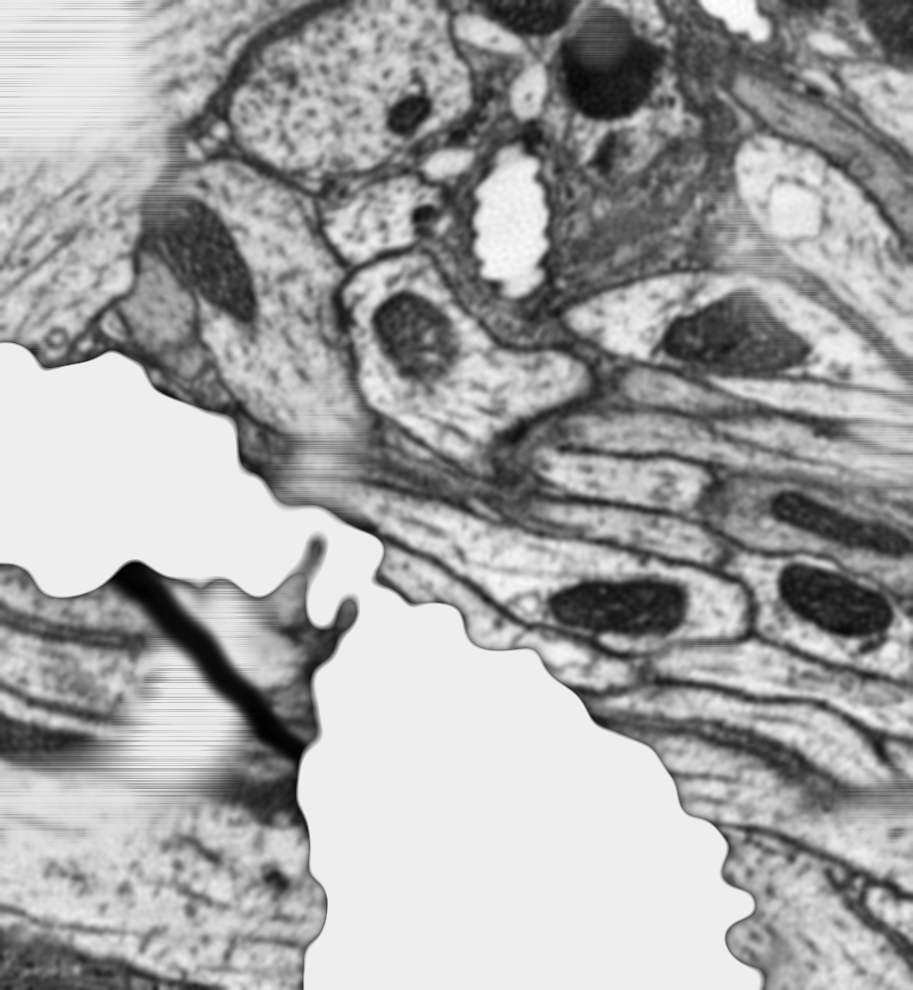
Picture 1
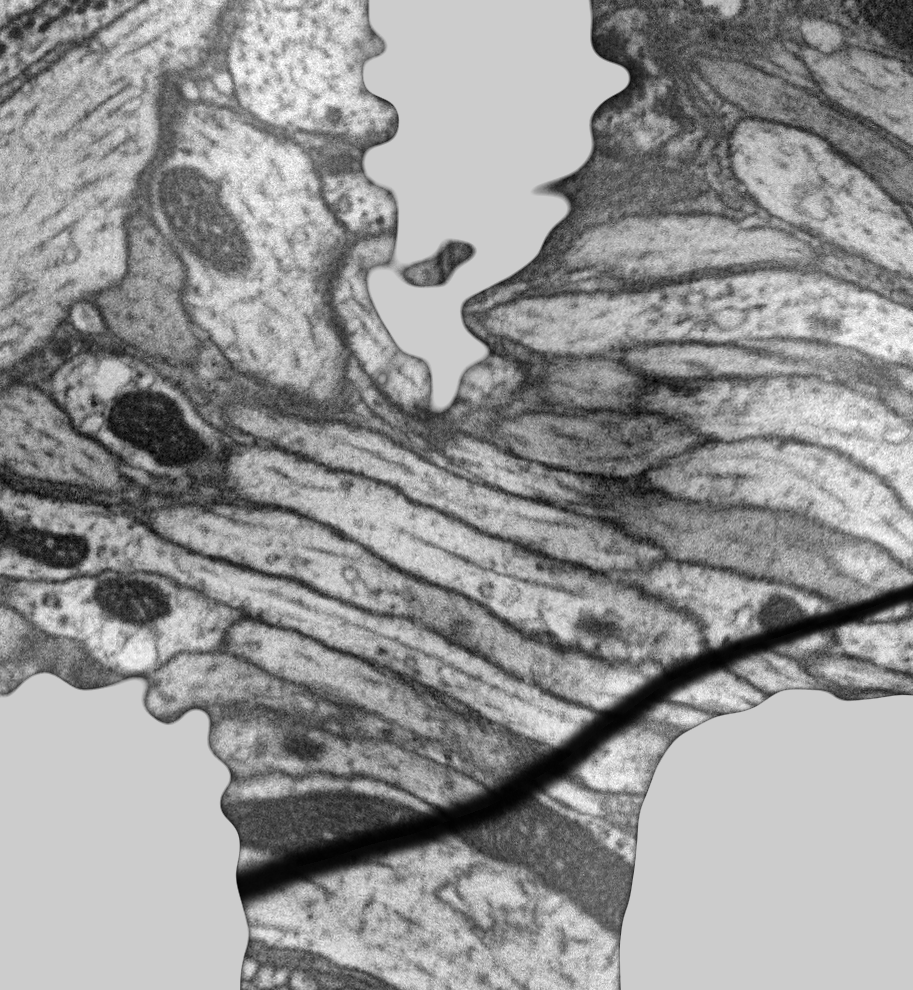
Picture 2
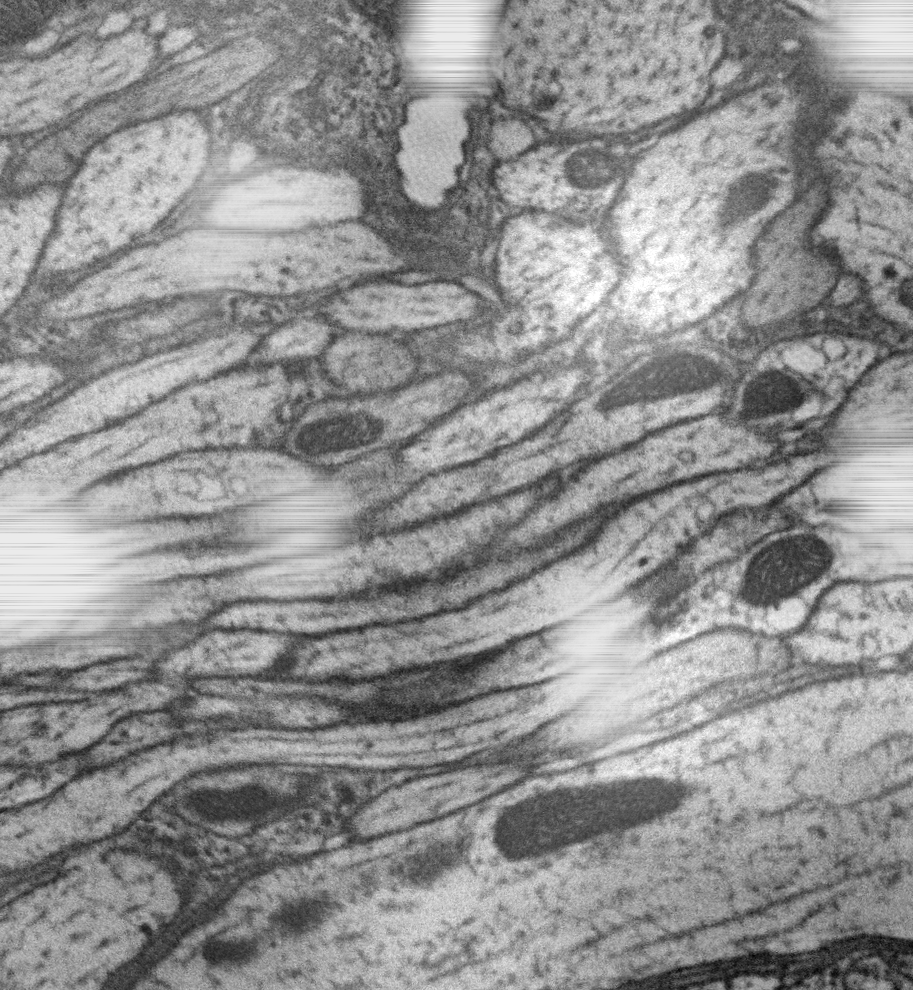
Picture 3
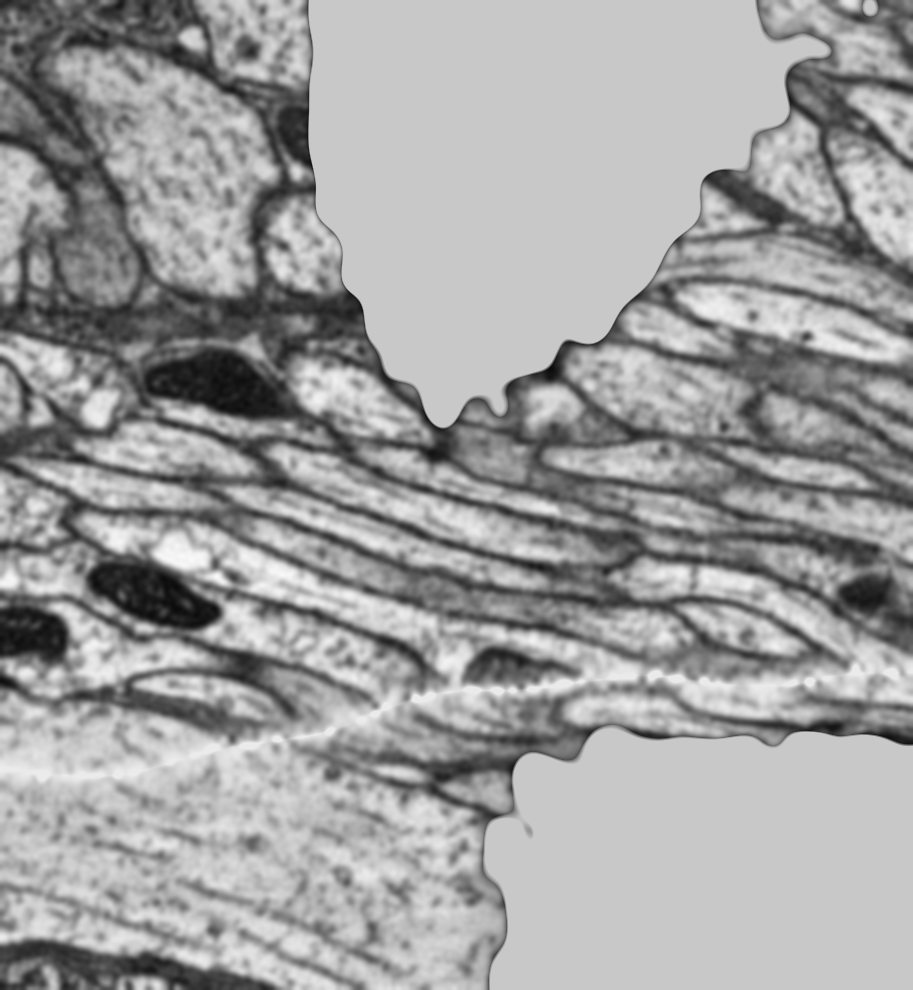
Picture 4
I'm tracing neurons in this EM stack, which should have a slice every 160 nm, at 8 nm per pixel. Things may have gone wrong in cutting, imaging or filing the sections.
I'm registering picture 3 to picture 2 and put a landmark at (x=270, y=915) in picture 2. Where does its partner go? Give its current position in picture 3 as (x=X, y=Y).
(x=633, y=956)

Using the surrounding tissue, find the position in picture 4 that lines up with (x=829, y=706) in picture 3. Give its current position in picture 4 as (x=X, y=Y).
(x=96, y=725)

